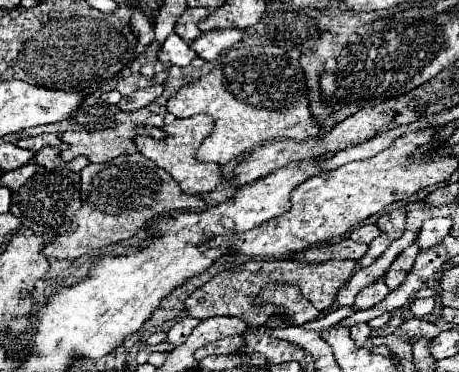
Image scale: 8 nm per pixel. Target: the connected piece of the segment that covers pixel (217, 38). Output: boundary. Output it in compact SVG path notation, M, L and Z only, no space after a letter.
M243 30L203 32L203 36L191 42L191 48L199 54L199 58L213 62L217 54L221 54L223 50L231 50L231 46L237 46L239 42L243 42Z

